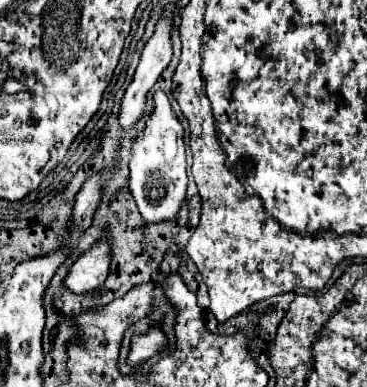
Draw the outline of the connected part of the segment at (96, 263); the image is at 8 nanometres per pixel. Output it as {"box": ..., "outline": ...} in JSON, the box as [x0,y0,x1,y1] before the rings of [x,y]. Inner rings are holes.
{"box":[65,241,111,293],"outline":[[[107,241],[95,243],[71,265],[69,275],[65,277],[65,285],[73,293],[85,293],[101,287],[103,281],[107,279],[109,261],[111,261],[109,243]]]}

